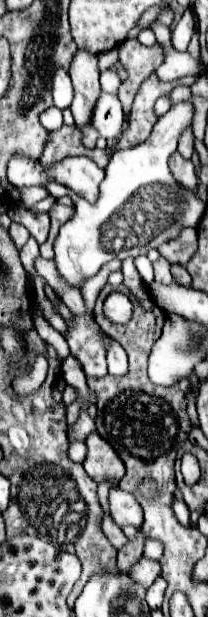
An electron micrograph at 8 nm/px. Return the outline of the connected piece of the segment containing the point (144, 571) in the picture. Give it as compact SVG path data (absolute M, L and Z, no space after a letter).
M141 556L139 564L135 564L135 568L131 568L131 576L135 576L135 580L139 580L139 584L147 584L147 586L151 586L159 574L161 574L161 564L157 560L149 560L145 556Z

